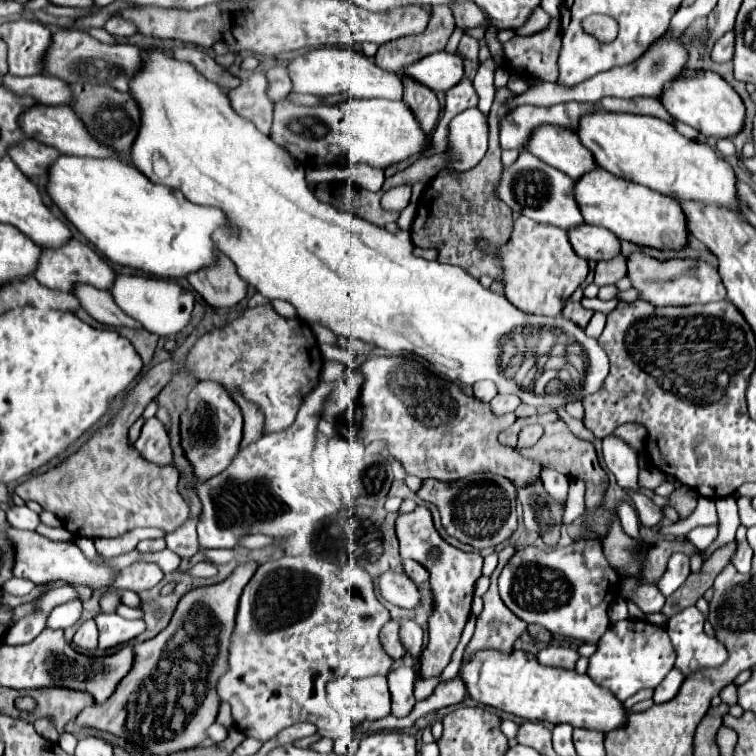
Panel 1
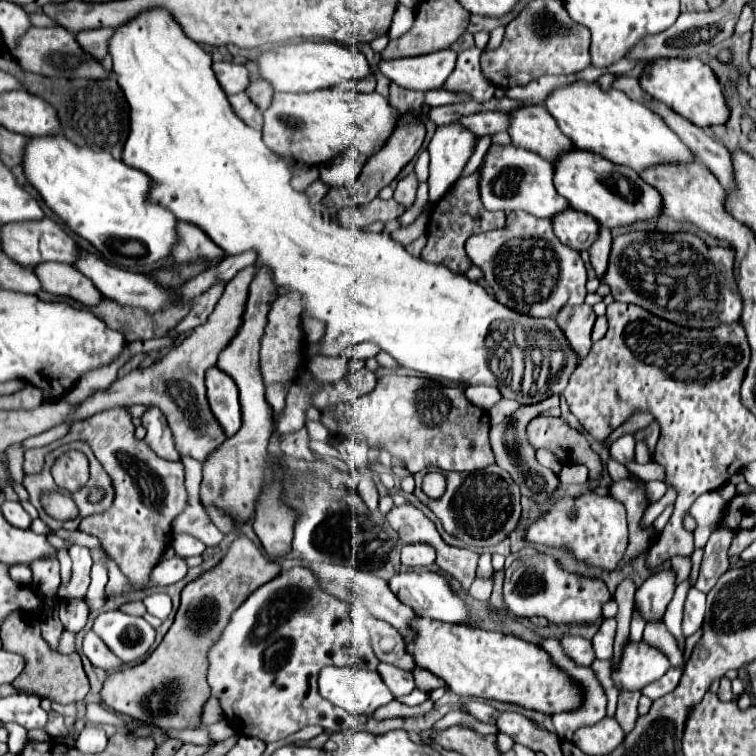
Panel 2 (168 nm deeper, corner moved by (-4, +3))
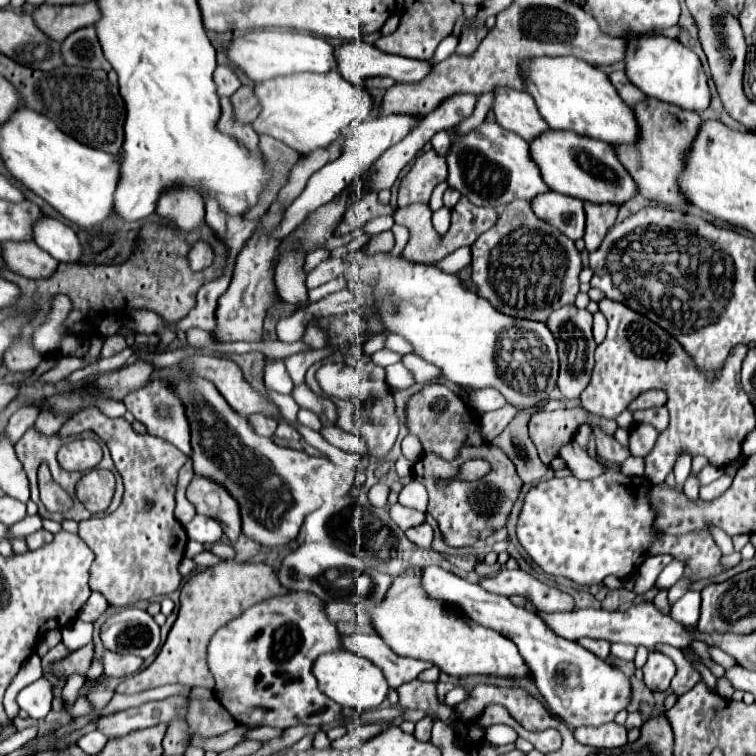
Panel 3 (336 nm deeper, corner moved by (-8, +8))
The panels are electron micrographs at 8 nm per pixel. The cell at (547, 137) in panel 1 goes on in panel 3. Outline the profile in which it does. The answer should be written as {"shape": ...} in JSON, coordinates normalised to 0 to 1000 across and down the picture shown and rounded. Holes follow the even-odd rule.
{"shape":[[[656,115],[653,136],[651,136],[648,147],[653,149],[656,163],[661,163],[667,171],[688,179],[696,187],[725,173],[714,149],[709,149],[709,139],[706,139],[704,128],[698,128],[698,123],[693,123],[693,120],[683,120],[675,115]]]}

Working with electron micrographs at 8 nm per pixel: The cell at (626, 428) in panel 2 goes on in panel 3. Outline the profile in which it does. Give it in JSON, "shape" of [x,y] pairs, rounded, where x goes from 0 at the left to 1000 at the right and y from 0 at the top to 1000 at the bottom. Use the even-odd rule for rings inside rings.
{"shape":[[[860,515],[849,522],[844,522],[836,533],[833,533],[833,544],[844,544],[844,541],[857,541],[857,538],[873,538],[881,533],[881,520],[876,515]]]}

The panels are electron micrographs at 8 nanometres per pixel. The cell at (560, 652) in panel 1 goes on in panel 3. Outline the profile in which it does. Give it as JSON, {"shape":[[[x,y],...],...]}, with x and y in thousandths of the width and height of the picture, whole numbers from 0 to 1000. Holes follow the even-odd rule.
{"shape":[[[767,845],[765,848],[770,856],[775,856],[778,861],[783,861],[788,869],[794,869],[794,872],[802,872],[802,861],[804,861],[804,866],[807,866],[807,853],[810,851],[804,851],[804,848],[799,848],[799,845]]]}

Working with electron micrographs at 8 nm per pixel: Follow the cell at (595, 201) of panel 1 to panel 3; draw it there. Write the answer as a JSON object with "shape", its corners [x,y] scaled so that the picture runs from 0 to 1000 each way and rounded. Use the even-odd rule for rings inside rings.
{"shape":[[[725,171],[701,189],[701,210],[712,218],[714,234],[720,242],[738,255],[757,258],[770,266],[788,269],[828,269],[841,258],[841,245],[836,245],[836,234],[831,226],[815,213],[812,197],[783,181],[767,181],[757,173],[733,173]]]}

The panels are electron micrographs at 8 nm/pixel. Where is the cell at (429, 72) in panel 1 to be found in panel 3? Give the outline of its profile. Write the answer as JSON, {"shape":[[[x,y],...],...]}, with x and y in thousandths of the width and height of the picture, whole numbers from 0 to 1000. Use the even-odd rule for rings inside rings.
{"shape":[[[460,54],[460,57],[447,60],[442,65],[442,78],[444,78],[444,94],[458,107],[463,107],[466,112],[474,112],[474,115],[489,102],[519,102],[526,110],[545,110],[545,107],[556,107],[556,102],[563,102],[571,94],[571,86],[566,81],[545,81],[537,75],[513,73],[513,70],[505,70],[503,65],[497,65],[495,60],[487,60],[484,54]]]}

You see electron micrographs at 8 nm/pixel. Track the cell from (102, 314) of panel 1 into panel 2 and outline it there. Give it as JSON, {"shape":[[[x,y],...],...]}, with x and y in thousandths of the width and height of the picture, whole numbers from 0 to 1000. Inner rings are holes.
{"shape":[[[58,347],[48,352],[45,360],[53,373],[58,373],[61,386],[98,394],[111,405],[130,405],[138,397],[138,389],[124,378],[124,373],[111,368],[111,362],[98,352],[79,347]]]}

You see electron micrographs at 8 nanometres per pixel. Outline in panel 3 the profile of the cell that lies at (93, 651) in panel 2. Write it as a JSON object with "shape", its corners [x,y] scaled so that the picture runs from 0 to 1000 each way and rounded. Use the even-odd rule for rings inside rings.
{"shape":[[[138,861],[135,866],[138,872],[138,890],[143,896],[169,896],[177,893],[180,888],[185,888],[190,872],[180,869],[180,866],[156,866],[148,861]]]}

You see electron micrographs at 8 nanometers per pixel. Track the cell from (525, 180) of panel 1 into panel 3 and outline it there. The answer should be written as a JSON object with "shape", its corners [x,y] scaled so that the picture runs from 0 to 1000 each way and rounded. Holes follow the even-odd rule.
{"shape":[[[640,160],[616,179],[603,179],[595,168],[595,197],[590,202],[593,216],[593,247],[608,253],[622,269],[638,274],[661,274],[680,263],[704,266],[704,261],[728,253],[709,218],[698,208],[698,187],[677,173],[664,171],[659,163]]]}

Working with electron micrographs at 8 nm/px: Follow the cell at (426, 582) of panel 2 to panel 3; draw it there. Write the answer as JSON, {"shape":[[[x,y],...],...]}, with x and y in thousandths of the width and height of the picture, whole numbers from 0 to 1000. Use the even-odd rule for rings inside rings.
{"shape":[[[569,747],[561,753],[558,776],[566,790],[587,795],[590,800],[595,798],[598,803],[616,811],[627,824],[648,829],[675,845],[696,874],[701,893],[709,901],[717,922],[728,933],[730,943],[749,954],[749,959],[754,959],[757,964],[770,959],[794,962],[812,954],[812,948],[831,935],[836,925],[833,898],[823,888],[791,872],[786,864],[778,864],[770,853],[735,843],[714,821],[714,816],[709,816],[709,811],[696,808],[693,803],[683,803],[672,790],[646,784],[635,779],[635,774],[619,771],[579,747]]]}

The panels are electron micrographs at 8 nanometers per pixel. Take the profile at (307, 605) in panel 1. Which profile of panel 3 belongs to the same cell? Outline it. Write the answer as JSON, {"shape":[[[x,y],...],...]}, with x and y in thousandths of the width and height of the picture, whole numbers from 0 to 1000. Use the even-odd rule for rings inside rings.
{"shape":[[[381,784],[376,790],[354,792],[336,806],[325,806],[315,819],[296,827],[283,837],[275,853],[275,882],[286,898],[283,919],[304,940],[315,956],[357,959],[381,964],[386,959],[431,959],[450,948],[450,933],[434,927],[421,914],[418,898],[413,898],[413,874],[423,864],[450,858],[450,837],[442,824],[429,813],[429,795],[410,784]]]}

